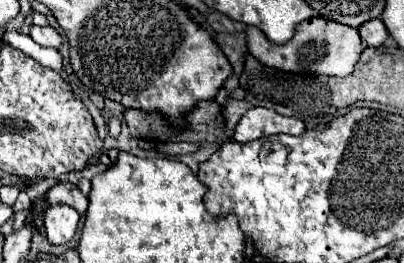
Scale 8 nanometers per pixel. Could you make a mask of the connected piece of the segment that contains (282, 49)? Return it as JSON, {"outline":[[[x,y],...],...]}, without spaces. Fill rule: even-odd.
{"outline":[[[309,18],[297,24],[295,36],[287,44],[271,44],[263,32],[255,26],[245,28],[245,44],[249,54],[253,54],[263,66],[279,70],[279,72],[301,72],[309,70],[313,74],[325,74],[325,76],[349,76],[361,58],[363,42],[355,28],[339,24],[335,20],[323,20],[323,18]]]}

